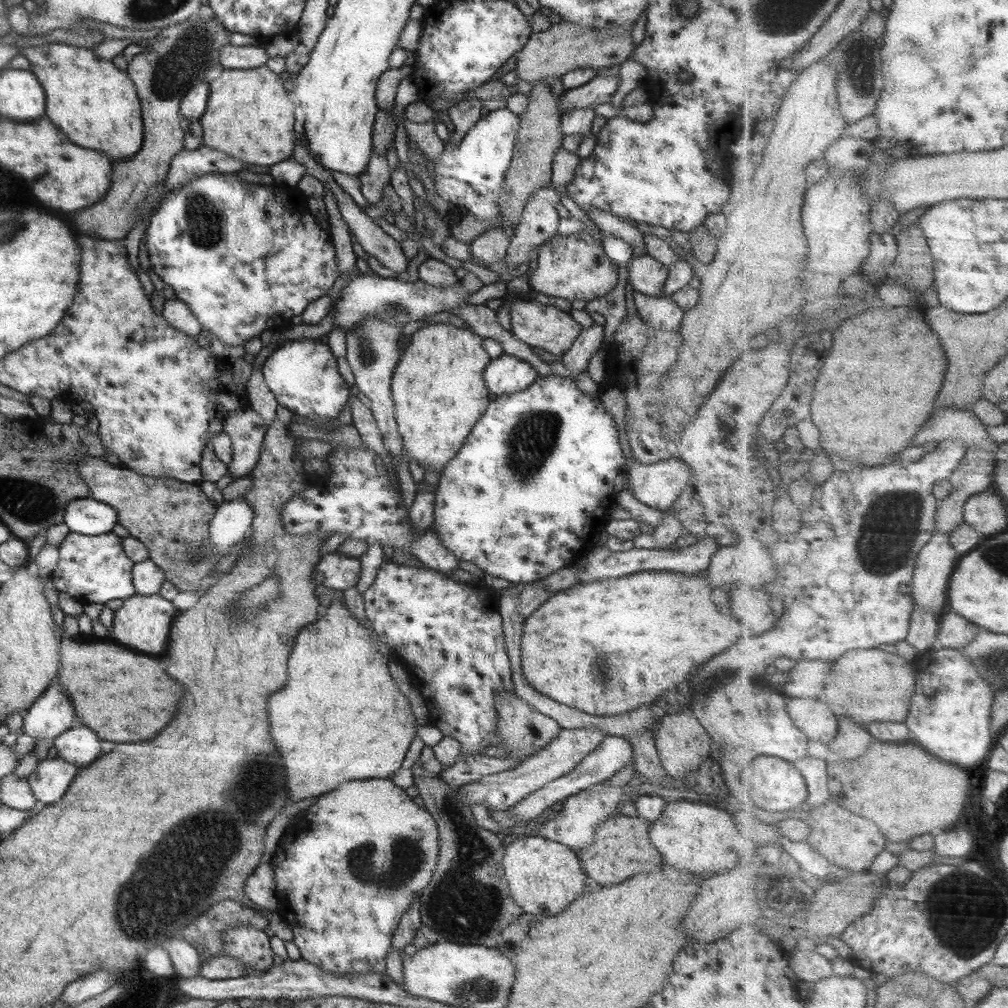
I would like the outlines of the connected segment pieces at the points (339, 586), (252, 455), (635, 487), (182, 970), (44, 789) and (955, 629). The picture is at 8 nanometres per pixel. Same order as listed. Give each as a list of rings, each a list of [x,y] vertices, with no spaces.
[[[338,552],[322,554],[314,568],[313,580],[318,585],[334,590],[348,590],[356,586],[360,578],[360,560]]]
[[[252,409],[238,410],[223,421],[223,430],[230,434],[233,446],[233,459],[227,464],[233,481],[251,474],[258,464],[266,429],[264,419]]]
[[[625,457],[625,464],[627,489],[632,496],[642,504],[661,511],[671,508],[694,475],[692,470],[677,457],[649,465],[630,462]]]
[[[170,938],[162,942],[162,948],[170,954],[175,976],[192,978],[200,975],[202,961],[198,951],[184,939]]]
[[[58,756],[54,759],[47,757],[37,764],[27,782],[41,807],[48,807],[62,800],[79,770]]]
[[[951,609],[945,611],[941,617],[939,647],[966,648],[982,630],[973,621]]]

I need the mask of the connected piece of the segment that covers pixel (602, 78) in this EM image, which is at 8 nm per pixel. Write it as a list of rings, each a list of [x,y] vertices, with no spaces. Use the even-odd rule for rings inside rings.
[[[597,74],[588,84],[575,89],[567,89],[560,98],[560,114],[574,108],[590,108],[598,104],[608,104],[612,95],[620,86],[620,75],[616,74]]]

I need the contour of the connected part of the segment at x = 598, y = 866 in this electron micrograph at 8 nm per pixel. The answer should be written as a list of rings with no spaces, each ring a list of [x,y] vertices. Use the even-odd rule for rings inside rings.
[[[624,815],[609,817],[596,830],[594,844],[590,848],[582,848],[576,852],[582,870],[602,886],[622,884],[630,876],[636,876],[642,872],[656,872],[662,866],[662,856],[650,842],[648,836],[650,824],[649,821],[642,820],[642,818]]]

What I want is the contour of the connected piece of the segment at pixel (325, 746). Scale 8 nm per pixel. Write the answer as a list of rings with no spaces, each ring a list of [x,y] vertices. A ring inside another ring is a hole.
[[[332,600],[332,604],[326,610],[321,611],[318,620],[306,625],[296,635],[296,644],[290,652],[288,658],[288,682],[282,690],[274,692],[268,698],[268,716],[270,716],[270,738],[274,740],[274,746],[278,748],[282,756],[282,764],[286,768],[286,792],[288,792],[288,803],[297,803],[304,798],[323,795],[331,790],[339,788],[343,783],[353,781],[354,779],[391,779],[391,777],[402,767],[406,753],[408,752],[412,741],[417,736],[416,718],[413,715],[410,701],[398,688],[397,682],[392,680],[388,672],[388,660],[380,650],[376,648],[374,640],[370,638],[370,630],[366,630],[356,616],[352,616],[350,608],[346,606],[343,600]]]

